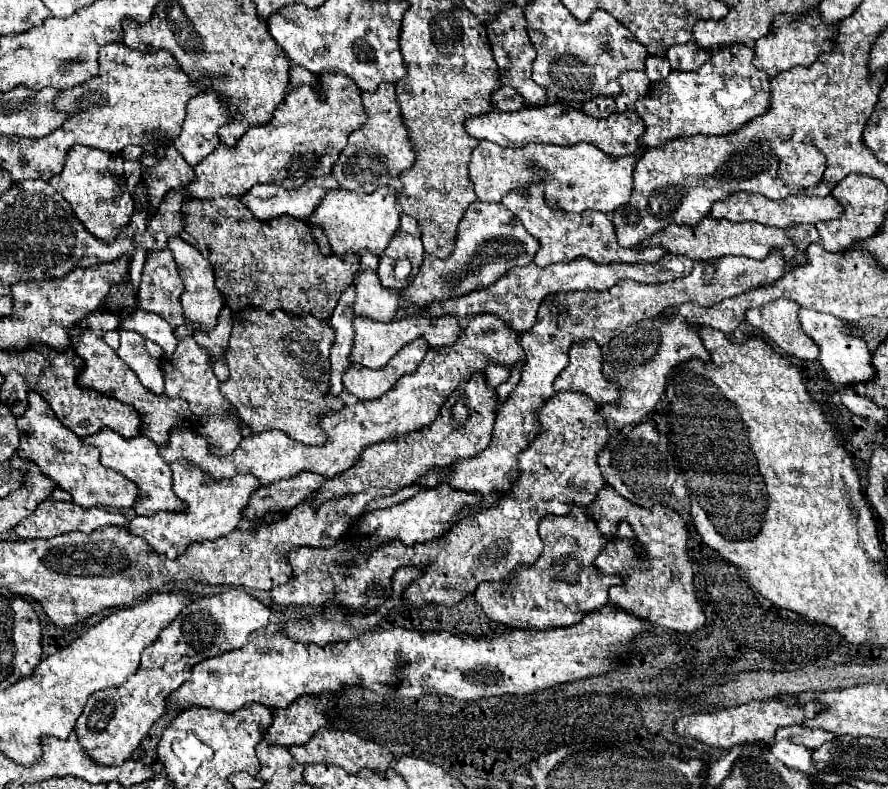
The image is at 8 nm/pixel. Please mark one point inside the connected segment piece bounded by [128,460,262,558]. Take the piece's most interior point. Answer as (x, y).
(213, 507)

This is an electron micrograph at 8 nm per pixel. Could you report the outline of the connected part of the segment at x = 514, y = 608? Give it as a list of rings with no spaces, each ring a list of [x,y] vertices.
[[[570,508],[568,516],[546,516],[540,520],[540,538],[544,542],[544,552],[536,560],[534,566],[520,566],[516,576],[506,582],[480,584],[476,588],[474,598],[482,606],[484,614],[500,624],[522,628],[522,630],[548,630],[558,626],[572,626],[582,620],[590,610],[598,610],[608,602],[608,588],[614,584],[622,584],[620,576],[602,576],[594,568],[594,560],[604,550],[606,538],[598,532],[592,518],[586,516],[586,508]]]

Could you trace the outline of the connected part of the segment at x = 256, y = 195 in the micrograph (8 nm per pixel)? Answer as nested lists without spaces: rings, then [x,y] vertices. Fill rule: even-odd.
[[[322,176],[308,180],[304,186],[296,190],[284,190],[282,186],[268,186],[268,184],[258,184],[252,186],[246,194],[244,200],[250,208],[250,212],[258,220],[272,220],[282,214],[306,220],[320,200],[326,196],[328,190],[338,190],[340,184],[336,182],[334,176]]]

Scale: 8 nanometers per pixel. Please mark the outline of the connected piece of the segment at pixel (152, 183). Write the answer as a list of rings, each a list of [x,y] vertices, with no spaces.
[[[170,144],[166,156],[154,168],[142,170],[142,180],[148,184],[148,216],[154,216],[168,190],[186,188],[195,180],[195,174],[180,152]]]

